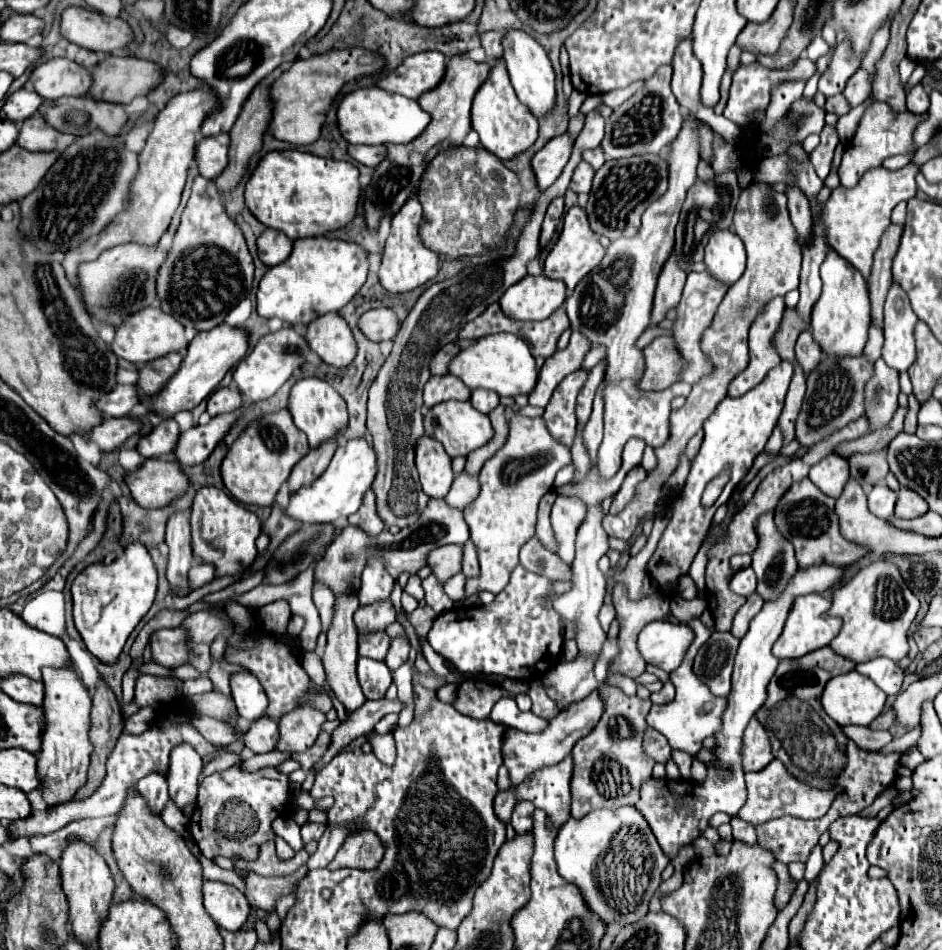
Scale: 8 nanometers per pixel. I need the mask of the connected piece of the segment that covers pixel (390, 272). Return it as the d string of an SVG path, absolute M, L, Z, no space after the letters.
M412 196L394 216L390 236L388 236L388 240L384 244L384 252L382 252L382 264L378 270L378 278L380 278L380 284L384 286L384 290L388 290L390 294L410 292L418 286L424 286L438 274L440 258L422 244L422 240L418 236L420 222L422 222L422 206L420 206L418 198Z

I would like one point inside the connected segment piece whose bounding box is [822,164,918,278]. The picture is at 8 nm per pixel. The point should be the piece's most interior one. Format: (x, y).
(855, 219)

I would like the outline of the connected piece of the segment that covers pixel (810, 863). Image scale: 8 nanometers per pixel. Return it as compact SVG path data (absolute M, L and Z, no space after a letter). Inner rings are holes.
M816 844L816 846L812 848L808 860L806 860L806 874L804 874L804 878L806 878L808 882L812 882L812 880L818 876L818 872L822 870L822 866L824 866L824 860L822 860L822 846Z

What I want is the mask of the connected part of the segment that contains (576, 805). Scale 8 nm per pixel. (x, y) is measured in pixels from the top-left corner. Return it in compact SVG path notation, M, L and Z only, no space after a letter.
M602 686L600 694L606 702L600 722L572 748L572 818L584 818L588 812L598 808L616 810L636 804L640 800L640 786L646 778L652 778L652 768L656 764L642 750L642 738L648 728L646 714L652 702L638 696L626 696L622 690L612 686Z

